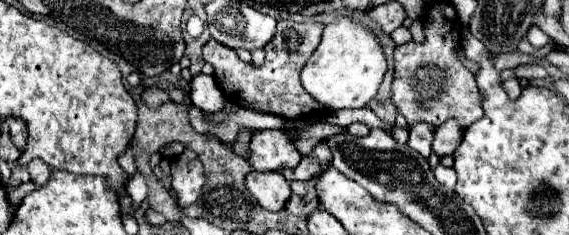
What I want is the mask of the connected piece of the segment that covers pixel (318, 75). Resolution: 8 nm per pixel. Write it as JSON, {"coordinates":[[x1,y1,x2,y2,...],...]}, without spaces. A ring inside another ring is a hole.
{"coordinates":[[337,16,331,24,325,26,321,44,309,58,307,66,301,72,301,82,307,88,307,92,321,104,327,106,329,112,339,110,339,108,365,108,369,100,377,94,379,84,387,72,387,58,383,52,383,46,379,44,377,34,363,22,351,18,351,16]]}

